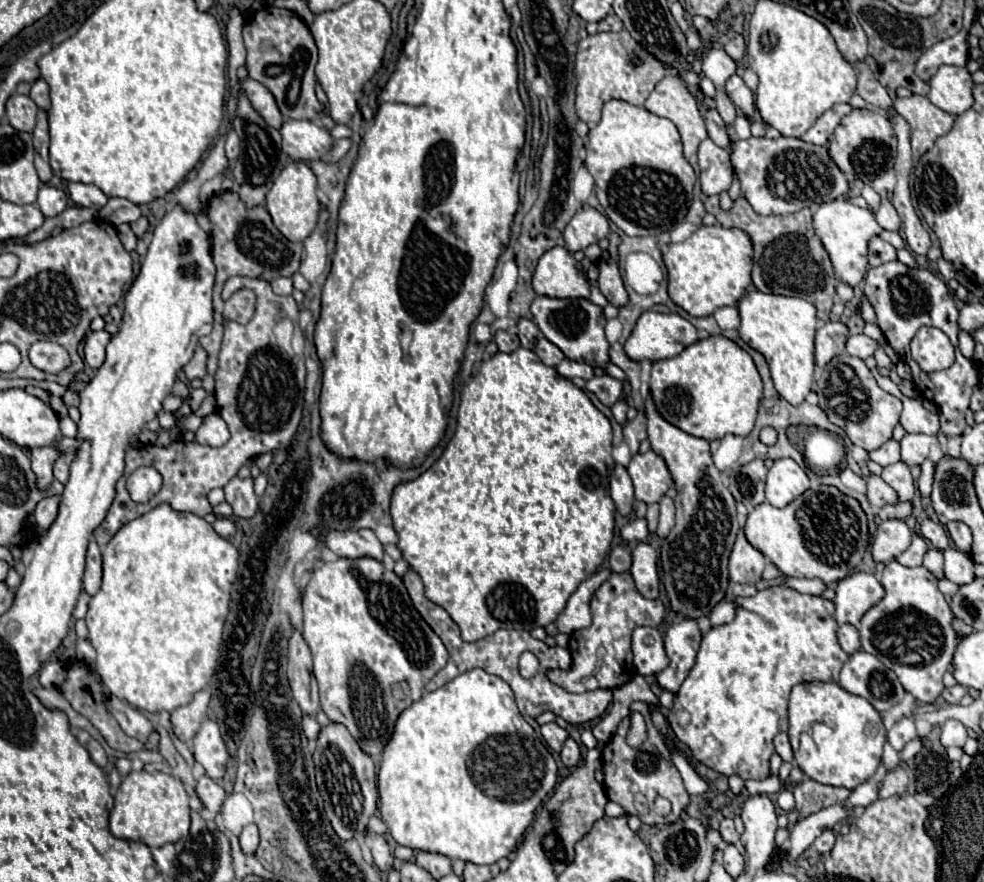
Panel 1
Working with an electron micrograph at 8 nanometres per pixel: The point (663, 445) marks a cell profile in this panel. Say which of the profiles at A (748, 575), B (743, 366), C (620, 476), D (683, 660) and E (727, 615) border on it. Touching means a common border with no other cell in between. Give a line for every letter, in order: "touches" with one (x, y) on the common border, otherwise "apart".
A: touches (730, 554)
B: touches (672, 424)
C: apart
D: touches (686, 618)
E: touches (713, 609)

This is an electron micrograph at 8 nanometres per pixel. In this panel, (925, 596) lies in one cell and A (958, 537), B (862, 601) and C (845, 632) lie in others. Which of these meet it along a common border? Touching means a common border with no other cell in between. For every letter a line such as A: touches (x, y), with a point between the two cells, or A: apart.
A: apart
B: touches (876, 602)
C: touches (859, 637)

